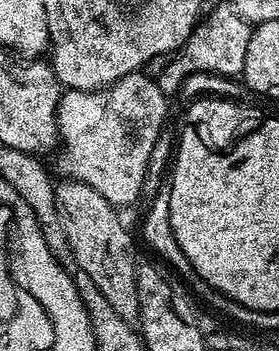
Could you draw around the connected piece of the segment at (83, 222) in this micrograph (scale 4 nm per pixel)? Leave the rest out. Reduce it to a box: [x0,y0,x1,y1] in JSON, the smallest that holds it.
[54,178,139,323]

